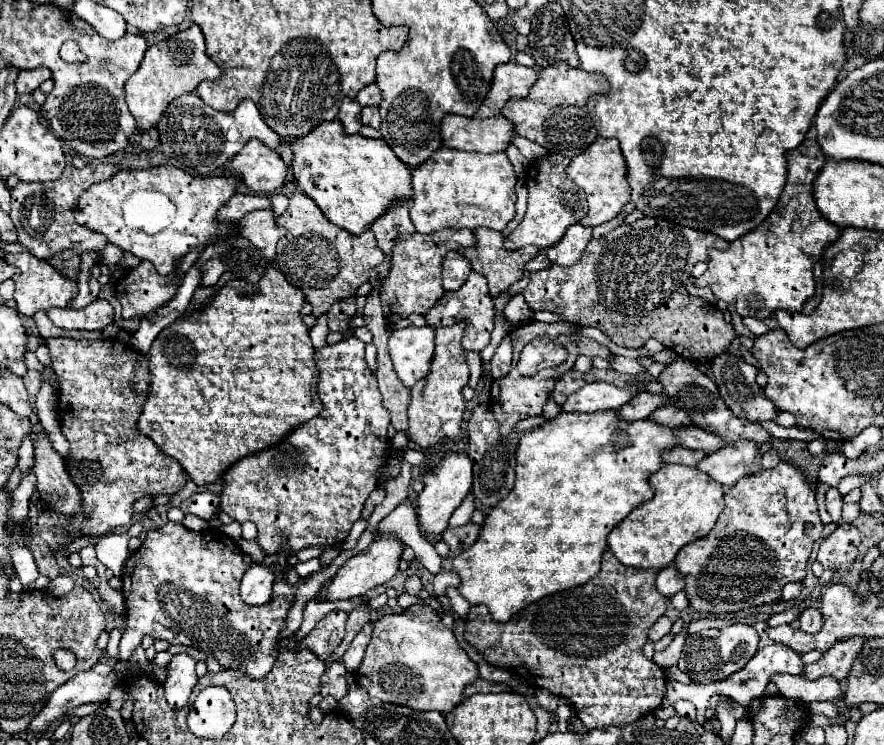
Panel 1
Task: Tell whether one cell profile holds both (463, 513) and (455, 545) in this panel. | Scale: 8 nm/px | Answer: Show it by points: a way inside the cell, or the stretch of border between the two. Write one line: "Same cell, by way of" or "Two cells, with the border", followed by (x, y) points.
Two cells, with the border (448, 527), (463, 526), (463, 524), (466, 524), (467, 522), (471, 521)

